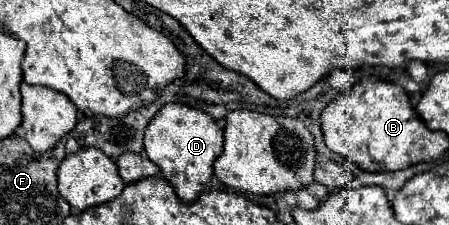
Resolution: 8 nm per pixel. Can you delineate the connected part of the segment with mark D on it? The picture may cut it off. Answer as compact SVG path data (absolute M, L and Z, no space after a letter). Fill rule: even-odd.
M178 102L166 104L158 112L158 116L148 124L144 136L144 150L148 158L162 170L166 180L172 184L174 192L186 202L192 202L194 196L208 188L208 182L214 172L212 164L222 154L222 144L222 128L212 116L198 108L190 108Z

